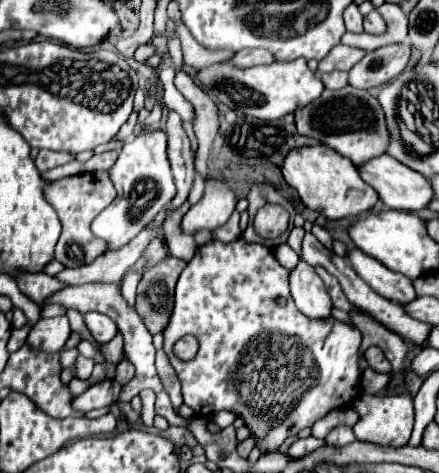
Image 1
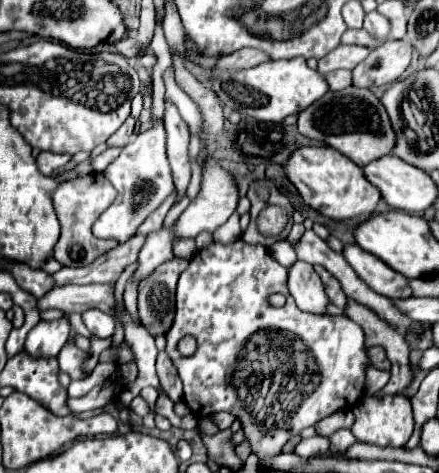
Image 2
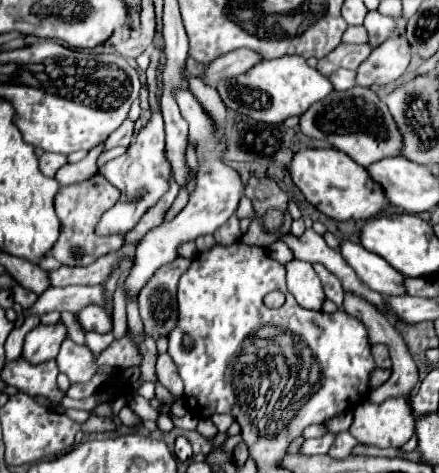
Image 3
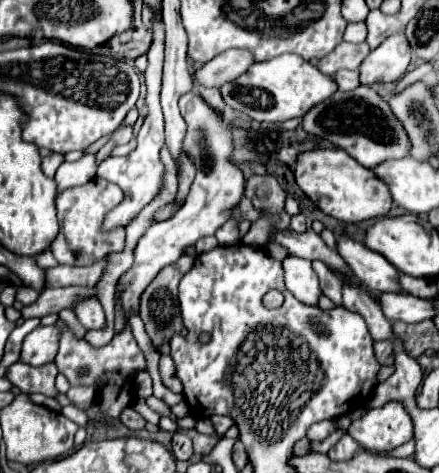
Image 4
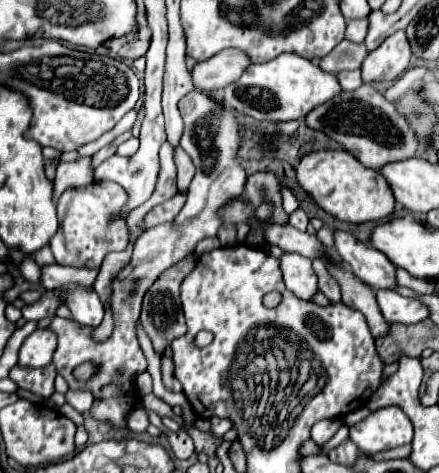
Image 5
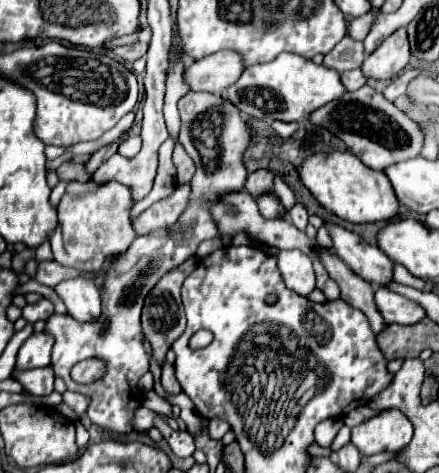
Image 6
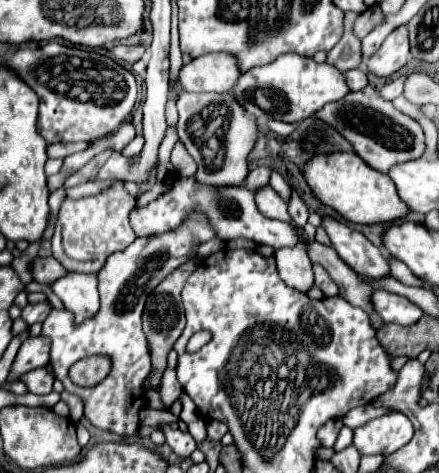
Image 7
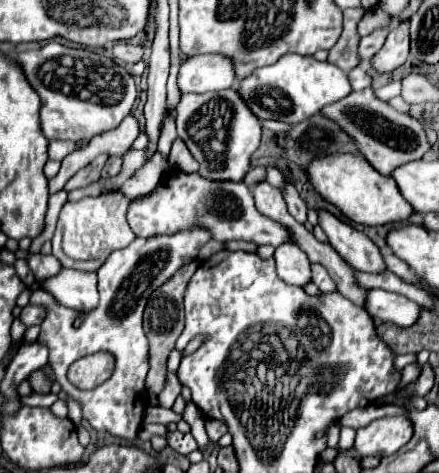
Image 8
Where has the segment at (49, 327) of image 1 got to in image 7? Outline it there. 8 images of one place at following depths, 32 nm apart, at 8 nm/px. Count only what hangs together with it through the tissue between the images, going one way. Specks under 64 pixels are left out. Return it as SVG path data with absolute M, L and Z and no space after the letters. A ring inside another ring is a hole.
M36 336L36 338L26 338L12 362L10 374L6 378L6 384L10 382L18 382L24 374L28 374L30 370L42 368L48 364L48 352L50 352L50 342L44 336Z

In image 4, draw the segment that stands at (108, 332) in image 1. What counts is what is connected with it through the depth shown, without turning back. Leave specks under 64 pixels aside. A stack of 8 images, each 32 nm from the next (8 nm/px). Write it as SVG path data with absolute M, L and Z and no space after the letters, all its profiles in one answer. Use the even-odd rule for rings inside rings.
M96 296L78 298L78 300L74 302L72 310L74 310L78 322L80 322L86 330L104 326L104 310L102 310L102 304L98 302Z

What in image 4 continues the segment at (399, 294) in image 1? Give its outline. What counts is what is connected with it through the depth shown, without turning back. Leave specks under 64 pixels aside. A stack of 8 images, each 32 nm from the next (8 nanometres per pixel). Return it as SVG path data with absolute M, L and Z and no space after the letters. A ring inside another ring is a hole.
M340 234L336 242L338 254L344 258L352 274L372 292L398 292L398 270L380 254L356 244L348 234Z

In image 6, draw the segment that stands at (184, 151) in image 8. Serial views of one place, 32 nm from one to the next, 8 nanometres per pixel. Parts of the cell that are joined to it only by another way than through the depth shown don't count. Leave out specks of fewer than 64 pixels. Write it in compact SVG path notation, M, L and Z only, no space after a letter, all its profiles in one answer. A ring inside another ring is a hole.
M176 142L176 146L174 146L172 162L174 162L176 170L178 170L178 180L180 180L180 182L186 182L186 180L190 180L190 178L194 176L196 166L194 166L192 158L184 152L184 148L180 148L180 142Z

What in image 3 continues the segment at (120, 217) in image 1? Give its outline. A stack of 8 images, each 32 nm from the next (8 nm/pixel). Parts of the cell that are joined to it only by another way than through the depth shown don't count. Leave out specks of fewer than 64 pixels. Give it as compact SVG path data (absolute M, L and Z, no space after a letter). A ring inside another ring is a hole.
M152 48L150 54L150 66L146 70L146 78L148 78L148 102L150 102L150 120L146 122L146 126L142 126L142 130L138 132L134 144L128 148L128 152L120 158L114 158L110 162L106 162L102 168L98 168L98 174L104 176L108 182L112 182L120 192L120 202L114 204L100 220L96 232L98 234L126 234L138 220L140 216L160 200L160 196L168 190L168 174L170 174L170 166L164 160L164 120L162 120L162 112L160 112L160 104L156 98L156 90L158 90L158 66L160 66L160 58L162 58L162 48Z

